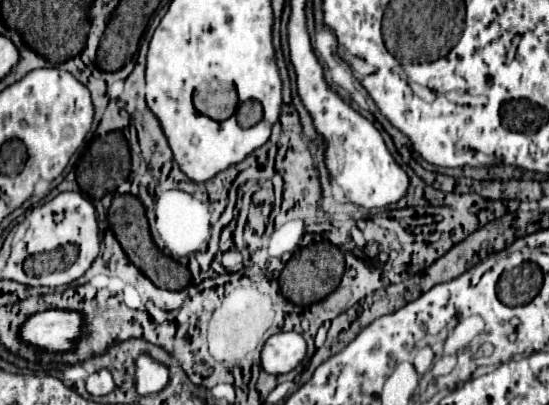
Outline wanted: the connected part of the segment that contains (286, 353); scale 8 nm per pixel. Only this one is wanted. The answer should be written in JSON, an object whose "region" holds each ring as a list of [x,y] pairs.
{"region":[[[276,333],[262,349],[262,367],[266,373],[290,373],[306,357],[306,341],[300,333]]]}

